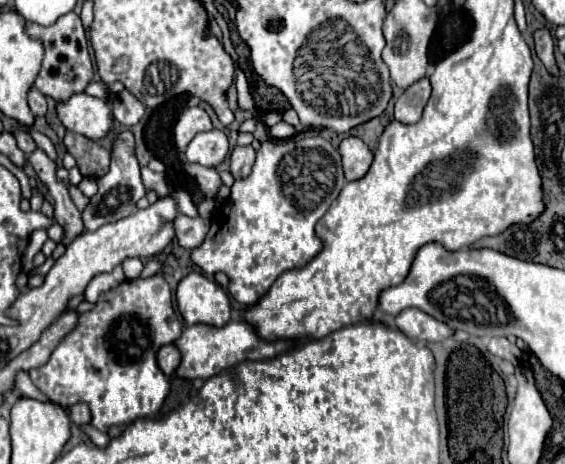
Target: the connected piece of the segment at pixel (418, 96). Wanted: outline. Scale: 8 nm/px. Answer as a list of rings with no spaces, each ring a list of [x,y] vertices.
[[[429,78],[417,80],[411,88],[403,92],[403,96],[395,102],[395,120],[403,124],[415,124],[423,116],[423,108],[431,96],[431,84]]]

